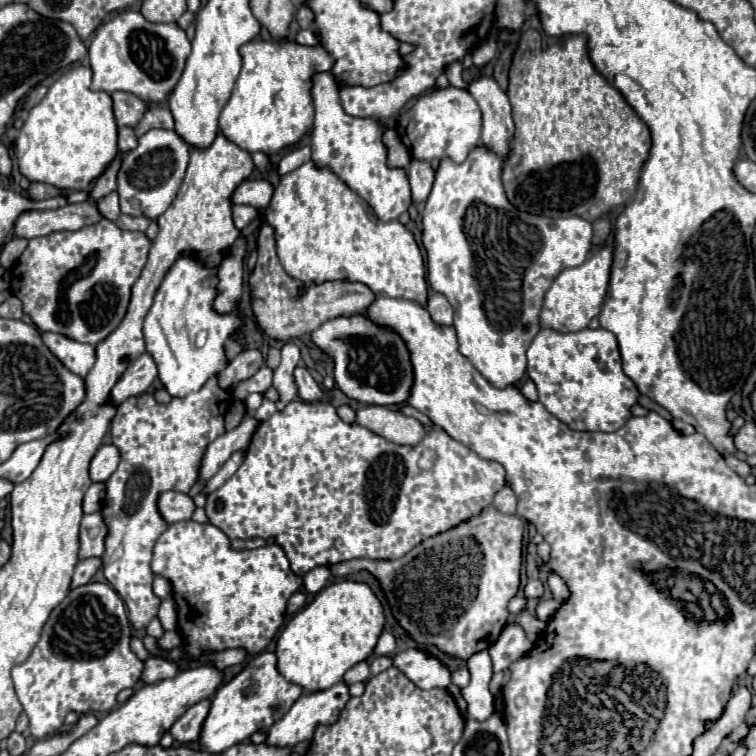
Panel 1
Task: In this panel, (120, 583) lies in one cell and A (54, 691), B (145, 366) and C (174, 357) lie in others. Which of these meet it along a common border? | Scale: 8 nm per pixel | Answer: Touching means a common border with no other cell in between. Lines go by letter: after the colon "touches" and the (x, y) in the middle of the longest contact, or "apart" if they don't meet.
A: touches (123, 603)
B: touches (133, 395)
C: touches (197, 390)

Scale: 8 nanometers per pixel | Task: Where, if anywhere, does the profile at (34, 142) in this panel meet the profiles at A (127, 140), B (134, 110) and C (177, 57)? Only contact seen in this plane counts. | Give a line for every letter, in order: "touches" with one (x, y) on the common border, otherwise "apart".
A: touches (116, 139)
B: touches (113, 110)
C: touches (91, 82)

